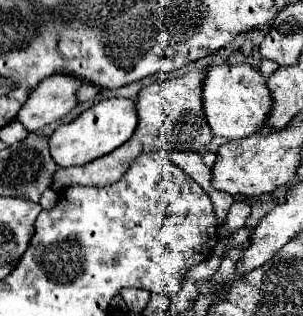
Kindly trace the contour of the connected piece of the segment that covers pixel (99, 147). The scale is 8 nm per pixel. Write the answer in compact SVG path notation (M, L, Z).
M105 99L95 103L91 109L81 113L75 121L67 125L59 125L51 139L49 149L51 157L59 167L73 167L73 165L85 165L91 163L117 147L121 147L135 131L137 127L137 111L135 103L131 99Z

